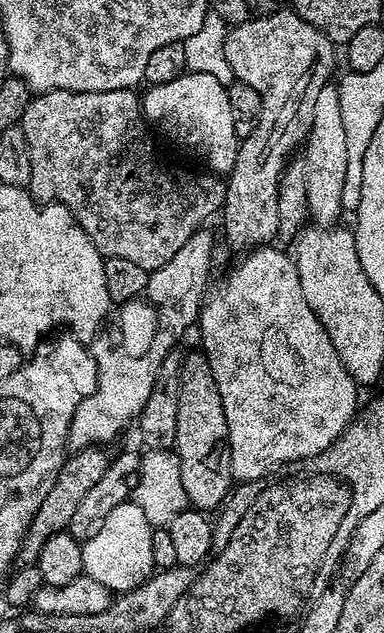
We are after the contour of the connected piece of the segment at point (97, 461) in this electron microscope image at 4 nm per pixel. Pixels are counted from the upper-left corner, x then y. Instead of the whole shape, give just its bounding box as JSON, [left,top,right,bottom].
[19,446,111,565]

